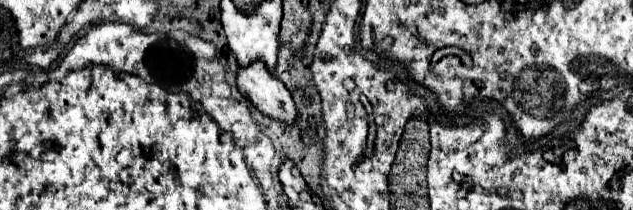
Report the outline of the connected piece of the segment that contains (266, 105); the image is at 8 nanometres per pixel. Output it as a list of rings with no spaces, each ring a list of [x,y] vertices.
[[[253,61],[237,71],[237,89],[271,119],[289,123],[297,117],[291,93],[279,77],[265,67],[263,61]]]

